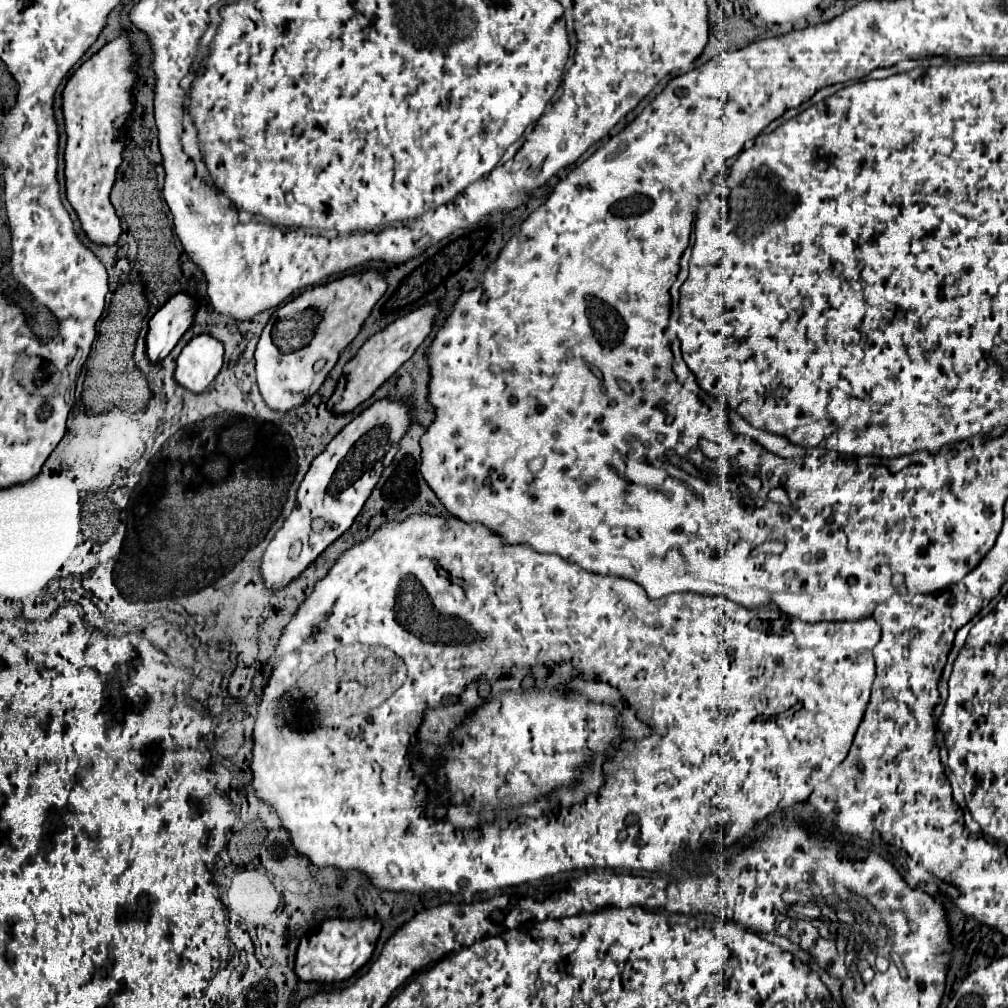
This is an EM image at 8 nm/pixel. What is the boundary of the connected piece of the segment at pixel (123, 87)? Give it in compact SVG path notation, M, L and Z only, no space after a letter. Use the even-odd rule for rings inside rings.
M120 36L108 42L100 52L88 58L66 82L62 90L62 114L66 130L64 176L66 198L76 210L80 228L98 246L114 246L122 234L122 222L110 202L110 190L116 180L116 170L122 162L122 122L132 110L130 90L136 84L132 72L130 40Z

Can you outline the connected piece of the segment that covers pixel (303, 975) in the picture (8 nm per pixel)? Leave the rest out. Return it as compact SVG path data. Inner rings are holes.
M328 920L320 926L320 930L308 938L304 938L296 952L294 972L302 982L344 982L358 968L362 968L374 952L376 940L380 934L380 922L366 920Z

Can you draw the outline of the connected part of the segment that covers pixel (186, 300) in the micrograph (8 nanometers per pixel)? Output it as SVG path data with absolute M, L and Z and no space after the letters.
M176 294L150 318L146 334L146 356L150 362L160 362L172 352L190 328L194 314L196 302L188 294Z

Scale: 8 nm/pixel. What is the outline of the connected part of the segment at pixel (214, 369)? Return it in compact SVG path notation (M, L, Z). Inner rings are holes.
M208 334L194 336L176 360L176 382L194 394L204 392L222 368L222 354L224 348L216 338Z

